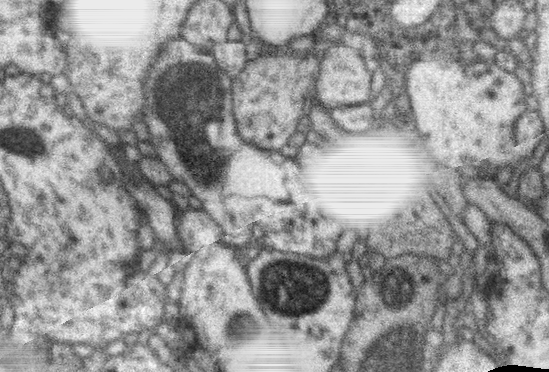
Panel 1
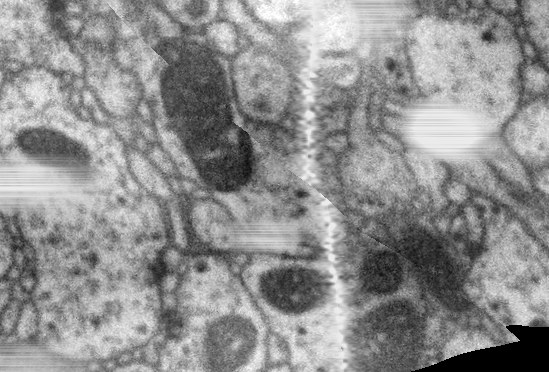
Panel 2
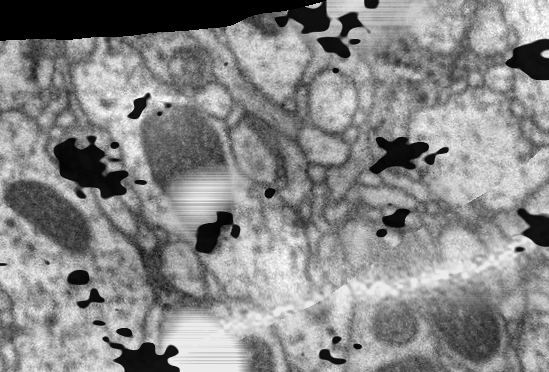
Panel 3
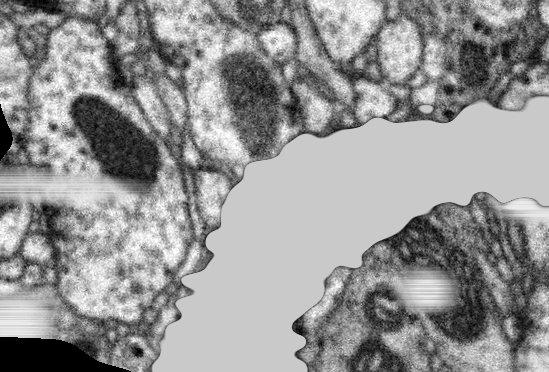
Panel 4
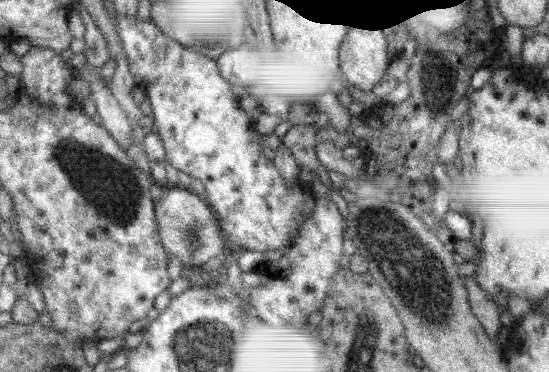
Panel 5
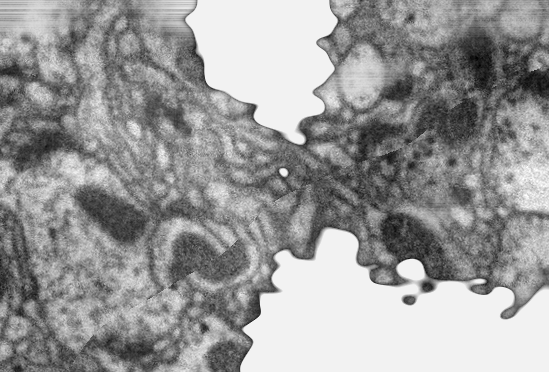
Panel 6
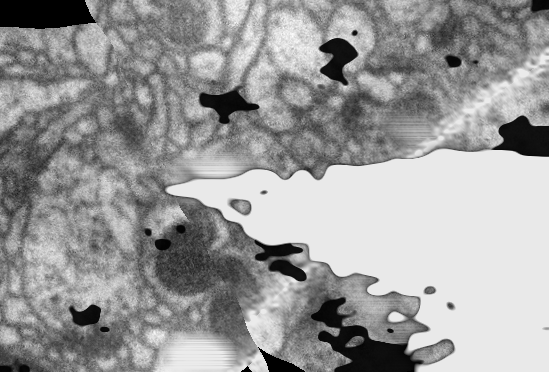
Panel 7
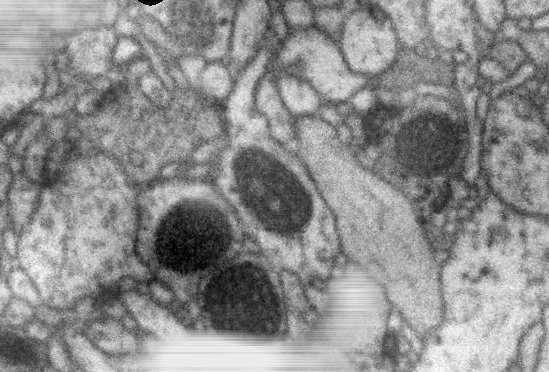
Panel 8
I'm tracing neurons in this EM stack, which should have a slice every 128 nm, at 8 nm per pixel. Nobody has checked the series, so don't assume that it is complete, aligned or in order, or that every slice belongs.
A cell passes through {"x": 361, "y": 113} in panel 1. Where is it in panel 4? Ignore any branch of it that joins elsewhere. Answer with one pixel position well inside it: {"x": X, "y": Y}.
{"x": 374, "y": 103}

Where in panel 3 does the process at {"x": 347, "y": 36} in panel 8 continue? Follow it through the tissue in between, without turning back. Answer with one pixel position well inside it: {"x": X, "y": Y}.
{"x": 331, "y": 101}

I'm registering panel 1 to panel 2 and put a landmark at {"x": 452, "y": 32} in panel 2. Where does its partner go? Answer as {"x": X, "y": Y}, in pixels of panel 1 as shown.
{"x": 460, "y": 88}

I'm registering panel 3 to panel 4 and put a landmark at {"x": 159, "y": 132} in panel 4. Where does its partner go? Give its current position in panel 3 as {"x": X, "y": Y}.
{"x": 107, "y": 210}

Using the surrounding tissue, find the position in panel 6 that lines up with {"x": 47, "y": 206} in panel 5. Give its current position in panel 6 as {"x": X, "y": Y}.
{"x": 51, "y": 241}

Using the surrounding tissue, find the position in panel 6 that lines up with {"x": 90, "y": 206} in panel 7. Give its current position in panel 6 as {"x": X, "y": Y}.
{"x": 94, "y": 217}

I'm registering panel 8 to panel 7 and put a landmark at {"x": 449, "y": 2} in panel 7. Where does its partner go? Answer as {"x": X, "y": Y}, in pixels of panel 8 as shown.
{"x": 464, "y": 11}

